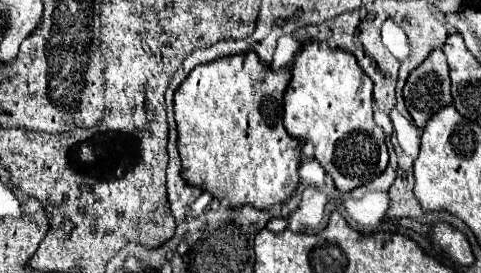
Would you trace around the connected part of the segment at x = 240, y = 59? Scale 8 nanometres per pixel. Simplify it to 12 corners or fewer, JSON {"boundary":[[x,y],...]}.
{"boundary":[[196,66],[174,94],[182,176],[232,208],[280,206],[304,142],[290,66]]}

